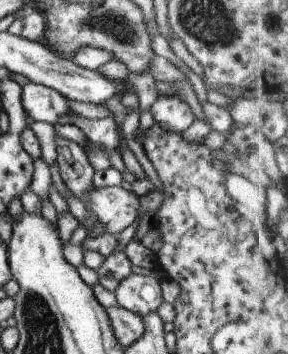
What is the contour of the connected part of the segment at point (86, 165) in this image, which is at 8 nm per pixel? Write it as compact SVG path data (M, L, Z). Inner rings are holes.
M57 135L55 145L57 146L57 161L59 162L62 180L75 197L82 199L83 195L87 193L87 189L94 186L93 175L95 175L95 170L93 170L84 149L76 142Z

